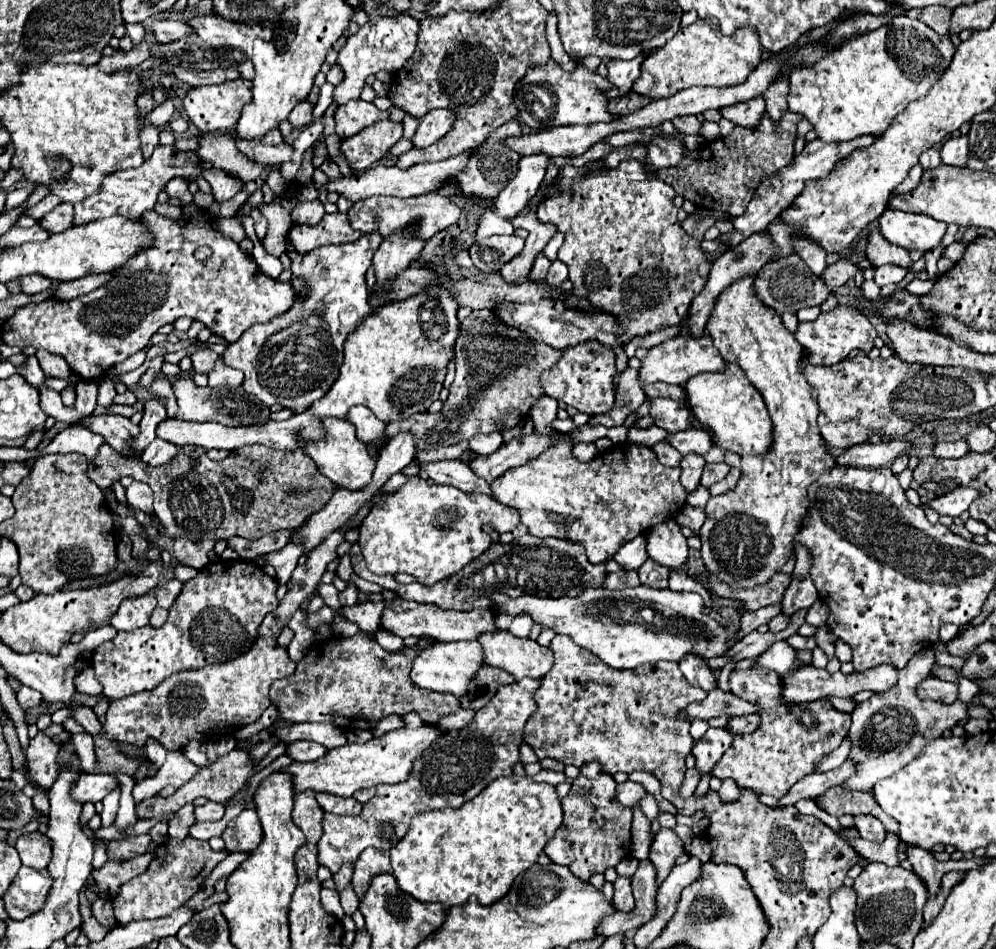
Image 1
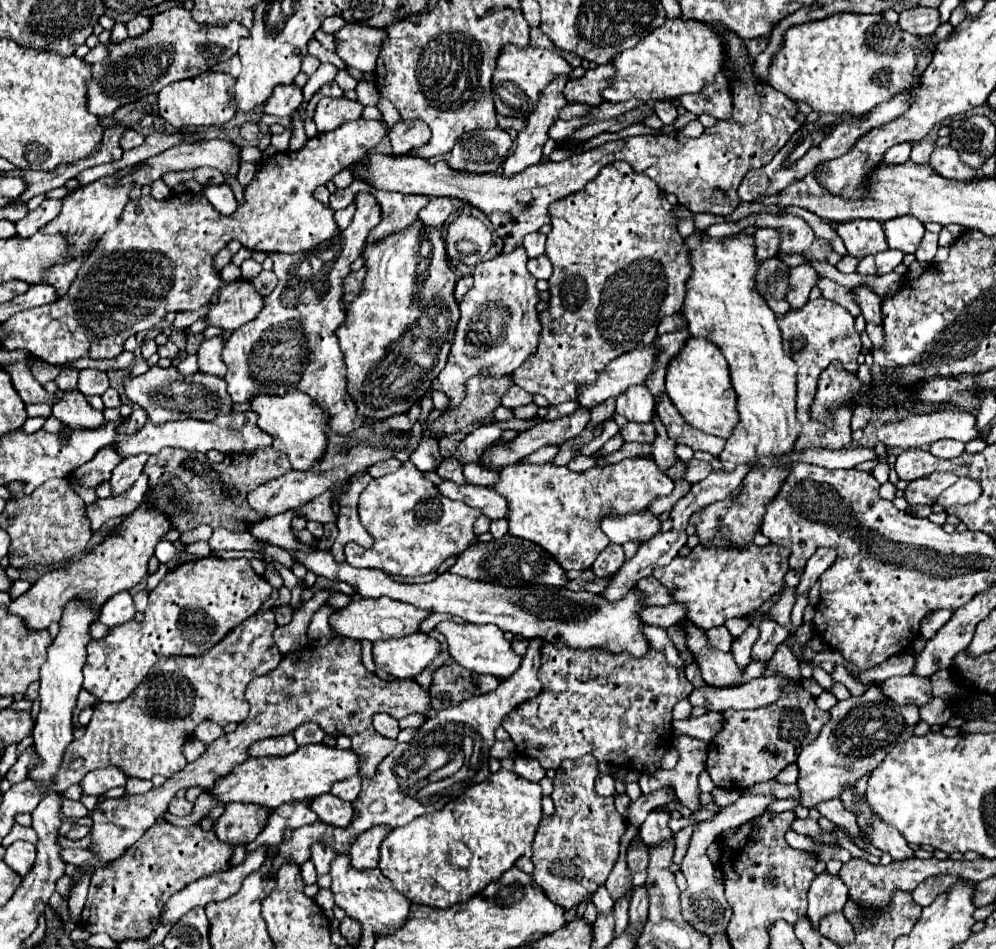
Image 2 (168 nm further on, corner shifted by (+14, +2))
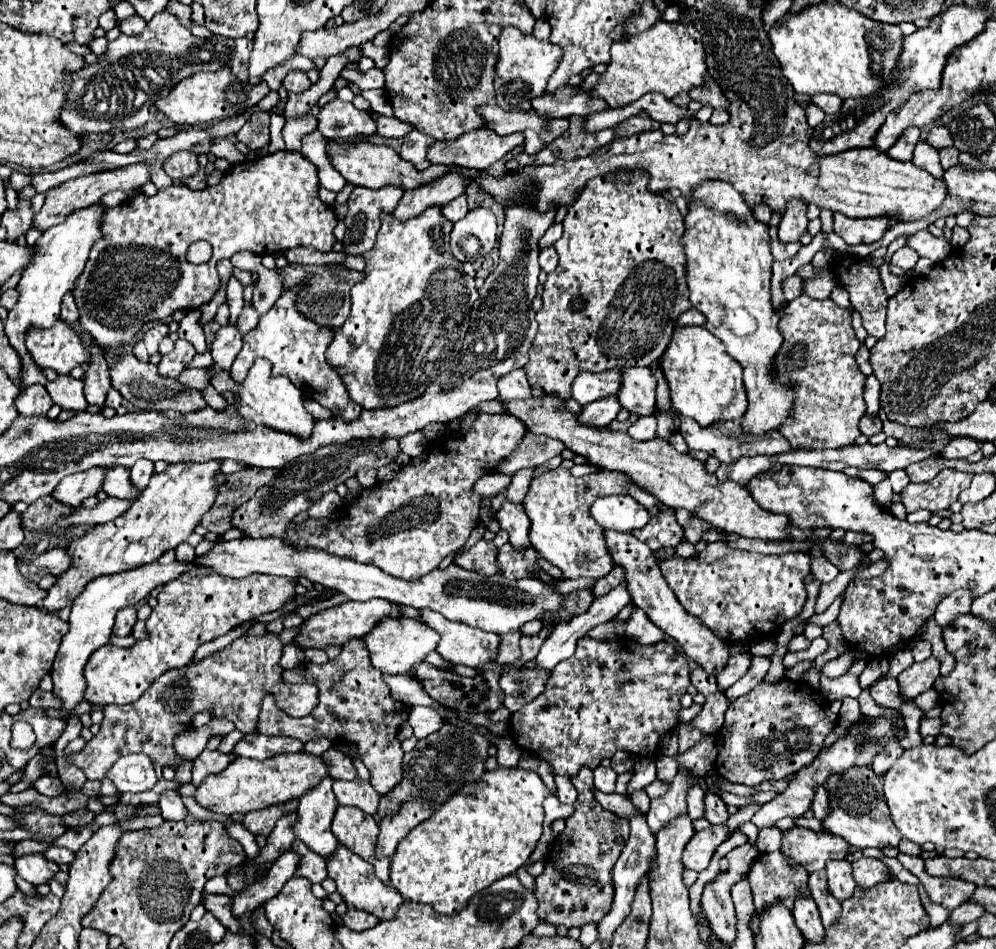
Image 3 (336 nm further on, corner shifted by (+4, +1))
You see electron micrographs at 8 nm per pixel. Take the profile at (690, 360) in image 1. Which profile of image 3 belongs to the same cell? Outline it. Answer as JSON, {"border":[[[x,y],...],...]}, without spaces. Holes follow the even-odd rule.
{"border":[[[610,368],[598,374],[582,372],[572,384],[572,398],[586,406],[606,396],[616,396],[622,386],[622,368]]]}

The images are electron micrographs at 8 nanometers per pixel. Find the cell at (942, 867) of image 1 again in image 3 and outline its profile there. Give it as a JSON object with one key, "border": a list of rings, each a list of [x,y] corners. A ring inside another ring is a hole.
{"border":[[[854,768],[852,772],[844,772],[844,776],[832,776],[826,788],[832,796],[832,816],[822,820],[826,832],[844,836],[844,840],[856,848],[898,848],[902,836],[900,830],[892,824],[888,806],[884,804],[882,778],[874,776],[872,768]]]}

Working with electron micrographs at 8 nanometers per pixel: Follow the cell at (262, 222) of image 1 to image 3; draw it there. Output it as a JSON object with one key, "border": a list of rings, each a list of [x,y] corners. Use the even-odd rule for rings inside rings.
{"border":[[[132,164],[132,166],[124,166],[124,168],[116,168],[116,170],[104,170],[104,172],[96,172],[96,174],[88,174],[88,176],[80,176],[76,180],[70,180],[66,184],[60,184],[58,188],[52,188],[46,194],[46,202],[42,206],[42,210],[34,216],[34,226],[38,230],[48,230],[54,224],[60,224],[66,220],[68,214],[72,214],[74,210],[80,210],[84,206],[92,206],[96,202],[100,202],[100,198],[112,190],[122,190],[122,192],[132,192],[142,188],[146,182],[150,182],[150,172],[148,172],[148,164]]]}

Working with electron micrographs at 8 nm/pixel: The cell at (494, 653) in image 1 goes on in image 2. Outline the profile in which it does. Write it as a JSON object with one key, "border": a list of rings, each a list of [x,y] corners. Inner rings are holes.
{"border":[[[442,621],[434,629],[446,637],[448,655],[468,671],[490,673],[498,679],[506,679],[520,667],[522,657],[512,651],[510,643],[504,639],[504,633],[494,625],[462,625],[454,621]]]}

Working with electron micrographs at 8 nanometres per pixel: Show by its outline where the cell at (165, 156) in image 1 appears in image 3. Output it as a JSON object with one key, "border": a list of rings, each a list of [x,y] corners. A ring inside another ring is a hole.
{"border":[[[92,204],[86,208],[80,208],[72,212],[62,224],[48,228],[36,242],[38,246],[38,256],[32,260],[32,264],[22,272],[22,278],[18,282],[20,290],[20,300],[16,306],[8,312],[8,318],[4,322],[6,336],[10,344],[16,348],[20,358],[24,360],[24,386],[30,384],[46,384],[48,380],[40,372],[40,368],[34,362],[28,362],[28,350],[24,346],[24,334],[30,326],[36,328],[50,328],[58,318],[60,318],[60,302],[62,296],[74,288],[76,278],[82,274],[92,246],[102,238],[102,220],[104,220],[104,204]]]}

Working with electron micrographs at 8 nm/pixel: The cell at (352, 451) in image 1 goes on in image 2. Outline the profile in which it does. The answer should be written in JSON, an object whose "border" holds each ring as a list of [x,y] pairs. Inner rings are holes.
{"border":[[[288,391],[282,397],[280,395],[258,395],[250,399],[250,409],[258,415],[256,425],[268,435],[272,435],[274,439],[272,447],[276,451],[286,453],[294,469],[306,471],[326,453],[328,439],[324,431],[328,429],[330,417],[326,415],[326,411],[322,411],[322,407],[318,409],[318,405],[306,393]]]}

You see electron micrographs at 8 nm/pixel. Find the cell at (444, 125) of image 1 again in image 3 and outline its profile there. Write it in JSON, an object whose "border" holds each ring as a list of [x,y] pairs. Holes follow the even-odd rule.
{"border":[[[412,128],[412,130],[404,136],[400,156],[402,156],[404,160],[412,162],[416,168],[424,170],[424,168],[430,166],[430,162],[428,162],[428,158],[426,158],[426,152],[428,152],[428,148],[430,148],[434,142],[436,142],[436,138],[424,134],[424,132],[416,130],[416,128]]]}

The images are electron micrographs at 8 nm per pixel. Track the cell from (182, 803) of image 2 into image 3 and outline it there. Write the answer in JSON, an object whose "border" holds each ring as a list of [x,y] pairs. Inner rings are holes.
{"border":[[[166,790],[162,796],[160,796],[160,808],[162,808],[162,816],[166,820],[184,820],[188,816],[188,810],[180,798],[178,792],[174,790]]]}

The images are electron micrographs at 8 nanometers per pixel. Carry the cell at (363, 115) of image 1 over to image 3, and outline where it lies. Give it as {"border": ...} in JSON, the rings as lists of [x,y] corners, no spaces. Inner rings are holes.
{"border":[[[336,98],[320,110],[318,130],[326,138],[354,138],[358,134],[374,134],[376,122],[366,110],[358,110],[352,102]]]}

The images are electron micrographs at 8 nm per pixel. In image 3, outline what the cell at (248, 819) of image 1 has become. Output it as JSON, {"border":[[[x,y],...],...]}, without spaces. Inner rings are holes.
{"border":[[[294,800],[292,804],[278,804],[276,808],[264,808],[260,812],[248,812],[244,814],[242,824],[256,836],[268,836],[268,832],[272,832],[272,828],[282,816],[288,816],[288,812],[296,810],[296,804],[298,800]]]}

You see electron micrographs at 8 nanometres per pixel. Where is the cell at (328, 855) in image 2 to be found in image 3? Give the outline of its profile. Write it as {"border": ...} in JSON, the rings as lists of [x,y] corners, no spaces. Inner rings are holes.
{"border":[[[324,780],[320,788],[312,788],[312,792],[300,796],[298,802],[298,820],[292,824],[296,840],[302,840],[312,852],[330,860],[340,846],[330,830],[334,810],[338,808],[336,796],[332,792],[332,780]]]}

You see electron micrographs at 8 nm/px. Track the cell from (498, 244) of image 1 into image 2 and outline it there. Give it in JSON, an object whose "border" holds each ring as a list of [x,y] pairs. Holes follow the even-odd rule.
{"border":[[[460,215],[448,225],[446,253],[466,265],[476,265],[492,249],[492,233],[474,215]]]}

